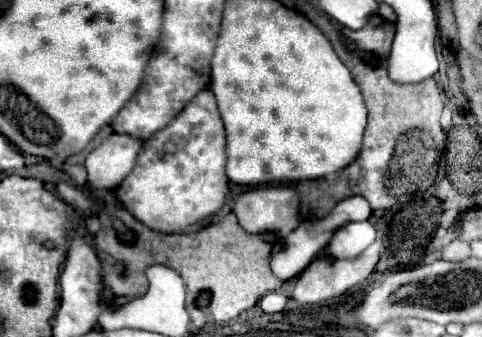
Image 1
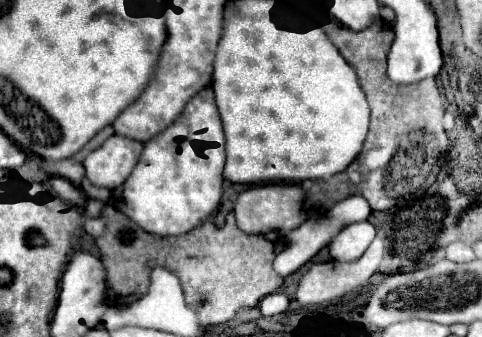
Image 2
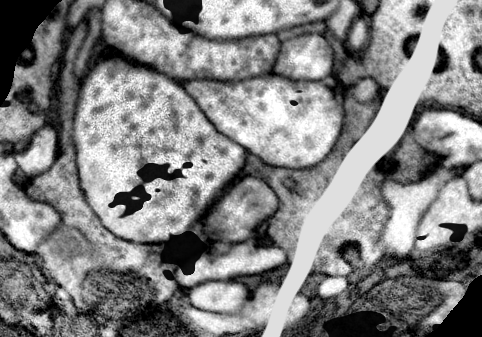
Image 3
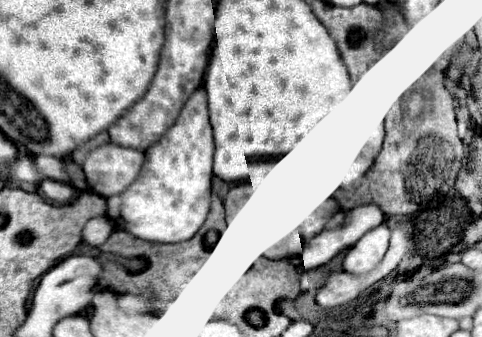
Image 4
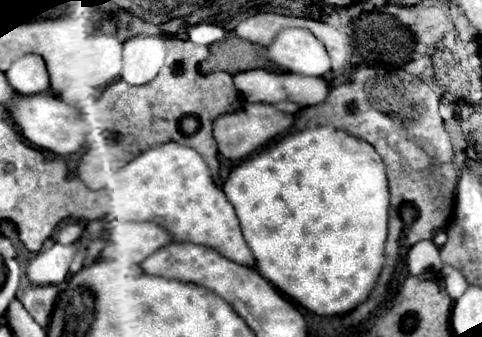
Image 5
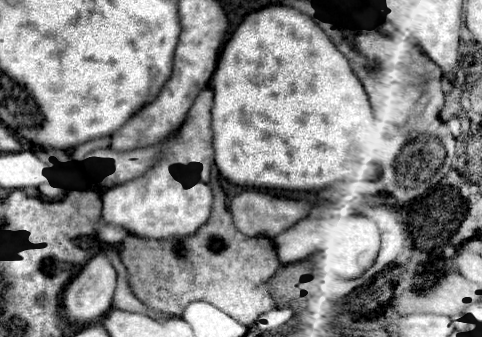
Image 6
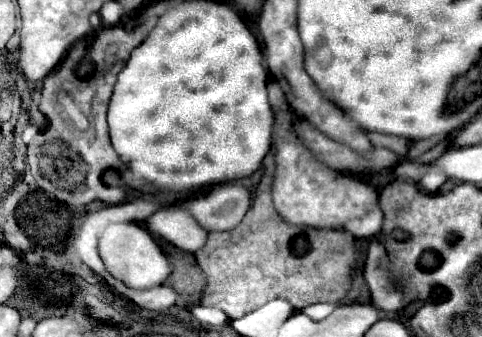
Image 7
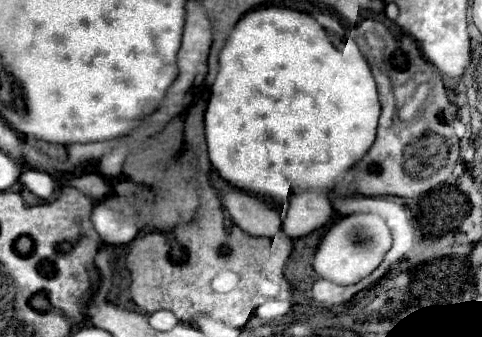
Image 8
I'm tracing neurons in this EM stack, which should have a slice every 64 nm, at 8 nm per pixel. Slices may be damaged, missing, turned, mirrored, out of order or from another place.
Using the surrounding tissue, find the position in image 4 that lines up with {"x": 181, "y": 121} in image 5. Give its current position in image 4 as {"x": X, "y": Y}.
{"x": 206, "y": 248}

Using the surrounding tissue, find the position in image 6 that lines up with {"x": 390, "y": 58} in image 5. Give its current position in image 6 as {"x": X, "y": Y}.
{"x": 430, "y": 197}

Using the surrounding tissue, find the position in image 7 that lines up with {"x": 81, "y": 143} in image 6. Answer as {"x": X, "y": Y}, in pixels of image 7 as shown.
{"x": 398, "y": 137}

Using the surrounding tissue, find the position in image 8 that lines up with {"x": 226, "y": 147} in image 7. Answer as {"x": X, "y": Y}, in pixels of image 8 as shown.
{"x": 251, "y": 155}

